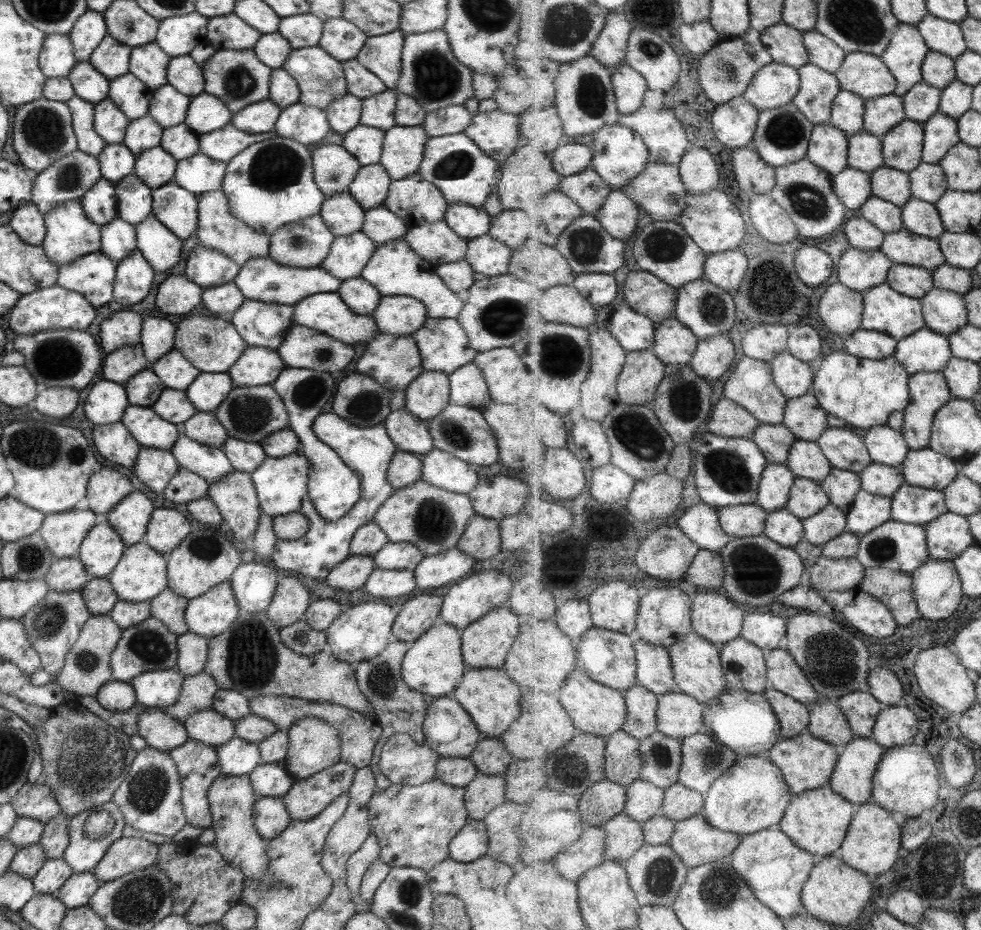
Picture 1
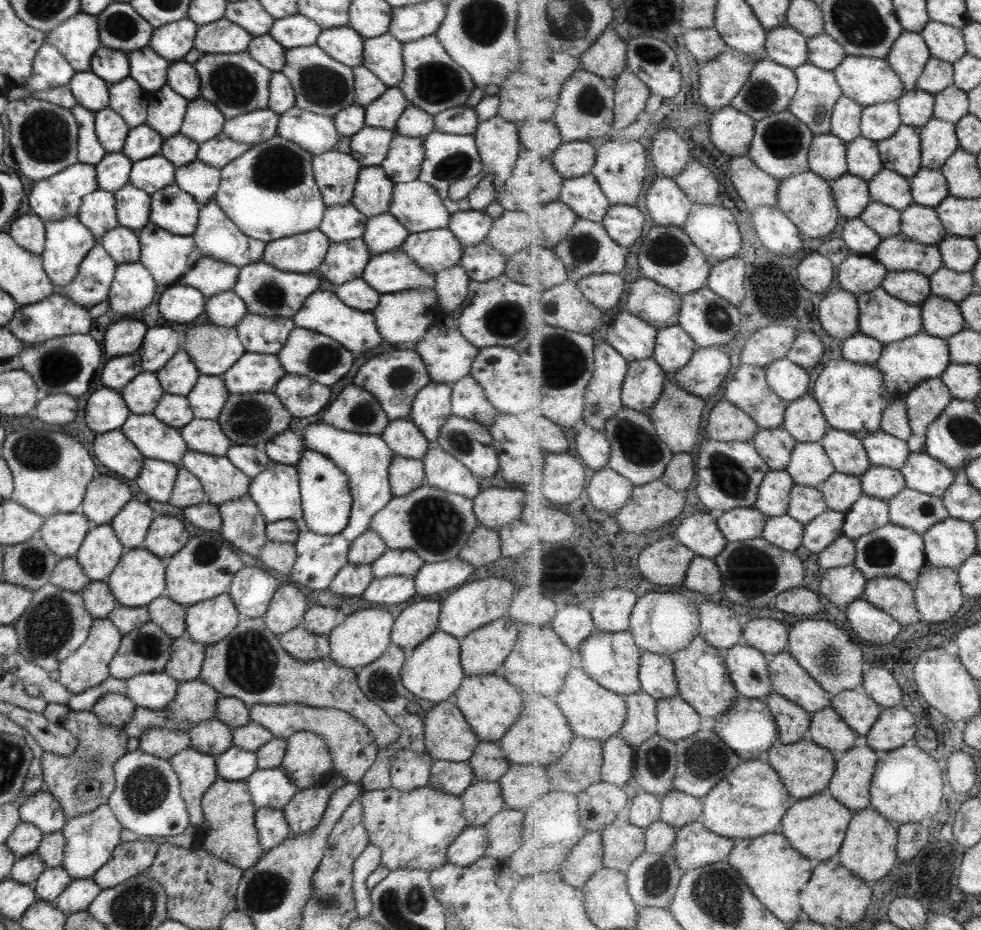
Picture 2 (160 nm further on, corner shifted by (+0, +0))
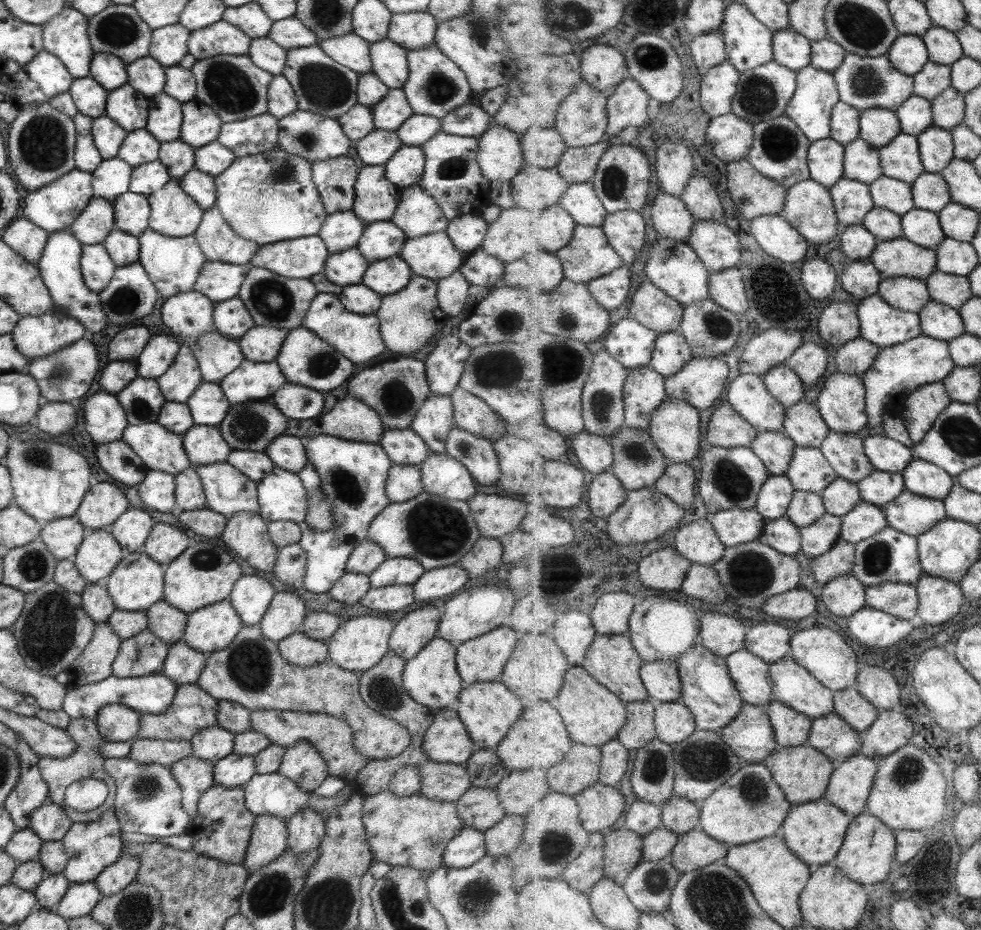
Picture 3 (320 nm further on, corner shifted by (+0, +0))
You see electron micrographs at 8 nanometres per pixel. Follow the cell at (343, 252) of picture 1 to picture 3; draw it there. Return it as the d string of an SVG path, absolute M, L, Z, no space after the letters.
M356 247L328 255L321 272L327 282L335 286L359 284L368 262L359 254Z

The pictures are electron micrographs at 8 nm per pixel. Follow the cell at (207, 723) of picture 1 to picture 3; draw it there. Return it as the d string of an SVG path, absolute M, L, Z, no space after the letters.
M213 725L191 737L191 755L214 764L233 753L233 743L234 733Z

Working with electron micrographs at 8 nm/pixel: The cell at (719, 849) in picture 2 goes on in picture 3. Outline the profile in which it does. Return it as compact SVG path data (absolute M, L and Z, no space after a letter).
M702 828L681 834L671 854L673 866L683 874L709 866L715 860L722 862L733 844L709 836Z

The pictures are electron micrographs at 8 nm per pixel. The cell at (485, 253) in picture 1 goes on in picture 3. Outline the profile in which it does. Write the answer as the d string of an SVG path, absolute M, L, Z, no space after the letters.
M478 247L460 264L458 271L469 285L477 285L482 289L502 283L504 263L489 256Z

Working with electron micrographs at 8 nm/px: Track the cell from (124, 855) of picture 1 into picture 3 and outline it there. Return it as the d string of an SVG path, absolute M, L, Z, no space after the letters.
M123 850L122 855L113 864L106 866L93 881L102 897L111 896L121 892L134 880L138 868L139 861Z

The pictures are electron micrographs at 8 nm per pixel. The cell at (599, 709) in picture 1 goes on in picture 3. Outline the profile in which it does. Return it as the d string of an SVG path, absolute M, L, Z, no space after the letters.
M571 668L565 676L565 686L559 694L559 708L568 731L573 734L573 740L587 746L601 747L606 742L613 741L628 721L627 703L608 687L598 682L586 668Z

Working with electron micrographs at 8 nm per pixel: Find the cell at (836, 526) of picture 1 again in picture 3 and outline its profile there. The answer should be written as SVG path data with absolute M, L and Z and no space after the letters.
M826 512L813 525L801 529L803 553L810 560L829 553L840 541L841 530L842 517Z

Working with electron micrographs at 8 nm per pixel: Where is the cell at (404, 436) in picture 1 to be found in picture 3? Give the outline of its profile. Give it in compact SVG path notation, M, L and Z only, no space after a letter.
M410 428L384 430L378 445L392 464L417 466L428 457L427 445Z

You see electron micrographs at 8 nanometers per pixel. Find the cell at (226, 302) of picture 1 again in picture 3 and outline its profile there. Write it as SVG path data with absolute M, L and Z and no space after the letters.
M239 297L215 303L211 320L215 331L233 341L255 326Z

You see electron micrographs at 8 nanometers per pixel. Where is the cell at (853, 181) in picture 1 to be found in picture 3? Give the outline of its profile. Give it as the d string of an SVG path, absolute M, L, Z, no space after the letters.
M844 177L830 191L836 206L836 213L845 227L862 224L867 213L875 208L869 185Z

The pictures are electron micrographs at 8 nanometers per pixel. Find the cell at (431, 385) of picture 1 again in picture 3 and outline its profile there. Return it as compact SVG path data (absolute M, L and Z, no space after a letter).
M430 395L411 421L410 429L427 445L429 452L445 453L445 439L454 426L449 396Z

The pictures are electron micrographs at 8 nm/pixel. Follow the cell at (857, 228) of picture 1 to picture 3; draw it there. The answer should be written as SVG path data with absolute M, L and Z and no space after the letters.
M863 224L848 225L840 236L840 250L848 261L871 258L879 239Z

